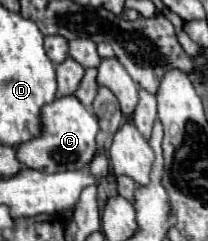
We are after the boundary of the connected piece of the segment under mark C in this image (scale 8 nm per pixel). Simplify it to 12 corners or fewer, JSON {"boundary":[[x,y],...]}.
{"boundary":[[74,95],[42,111],[20,163],[56,173],[94,159],[100,125]]}

